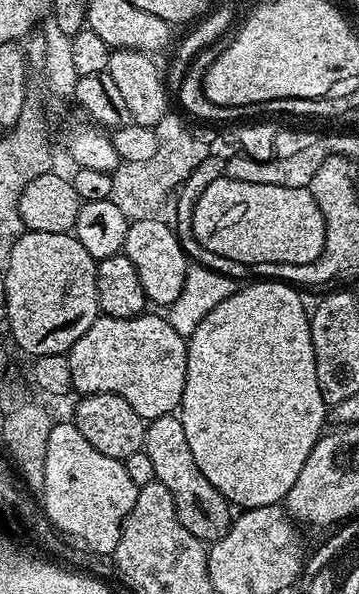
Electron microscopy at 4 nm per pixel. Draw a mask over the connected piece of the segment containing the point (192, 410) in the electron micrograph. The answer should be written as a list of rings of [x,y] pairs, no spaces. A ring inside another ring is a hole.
[[[256,280],[252,286],[236,289],[229,300],[221,300],[201,324],[187,338],[187,367],[185,368],[185,392],[183,401],[177,411],[181,424],[185,428],[185,436],[189,439],[189,448],[193,451],[193,460],[197,460],[197,468],[205,472],[209,484],[223,493],[228,502],[239,508],[252,506],[270,506],[273,500],[283,500],[287,490],[293,488],[291,470],[305,468],[305,460],[309,460],[309,452],[313,443],[324,433],[324,426],[319,425],[319,418],[326,419],[329,407],[321,398],[317,386],[317,373],[314,367],[314,348],[311,339],[311,320],[308,307],[303,307],[303,298],[294,285],[282,281]]]

